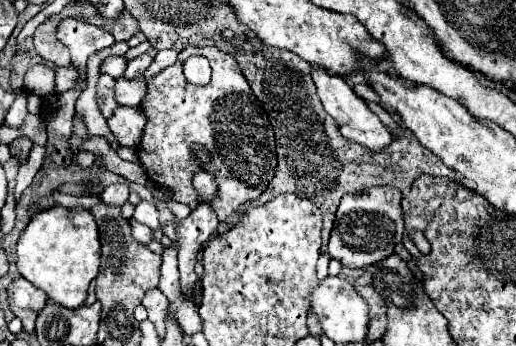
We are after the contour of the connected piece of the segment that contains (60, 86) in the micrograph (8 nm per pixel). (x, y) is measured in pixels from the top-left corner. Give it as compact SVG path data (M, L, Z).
M73 64L69 68L59 68L57 70L57 76L55 76L55 92L57 94L67 92L67 90L77 86L77 74L73 70L75 70Z

